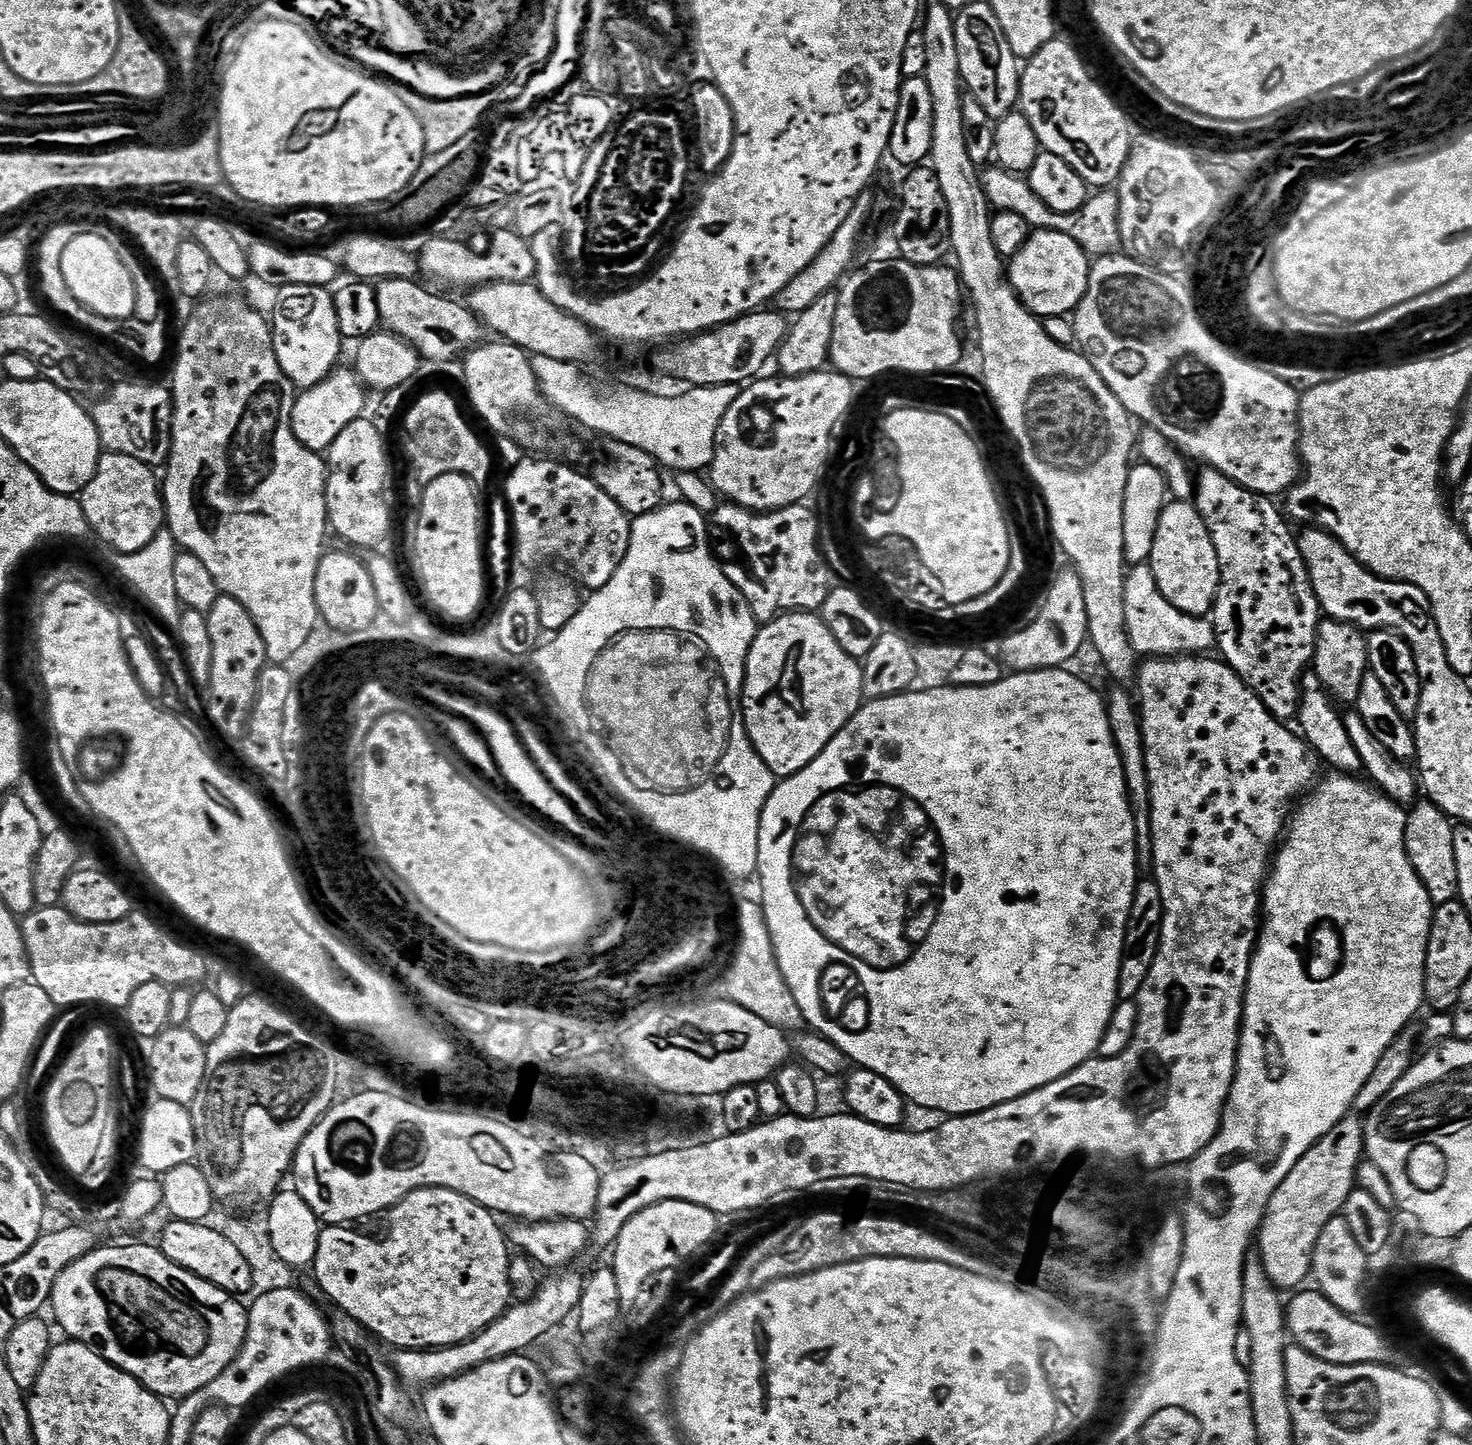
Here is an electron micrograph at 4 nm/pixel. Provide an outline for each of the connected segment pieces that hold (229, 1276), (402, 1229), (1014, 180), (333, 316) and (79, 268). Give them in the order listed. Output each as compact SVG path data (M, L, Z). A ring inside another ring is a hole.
M169 1219L167 1223L158 1241L158 1247L166 1254L166 1258L170 1258L170 1262L182 1266L186 1271L226 1292L241 1294L240 1292L253 1291L250 1264L242 1258L241 1251L229 1239L214 1229L207 1229L201 1223L191 1224L173 1219Z
M419 1188L406 1198L399 1200L387 1213L388 1229L384 1232L384 1240L375 1240L372 1236L367 1236L364 1232L355 1232L352 1226L324 1226L320 1229L318 1238L318 1254L314 1271L316 1280L320 1283L320 1288L337 1304L336 1308L345 1312L350 1318L356 1319L362 1327L366 1328L377 1341L385 1340L388 1344L393 1344L393 1349L423 1350L425 1348L445 1348L451 1344L461 1344L472 1336L477 1336L486 1326L490 1326L505 1312L512 1300L511 1286L508 1281L508 1266L510 1261L510 1245L506 1239L505 1229L500 1224L493 1213L489 1212L478 1202L458 1194L454 1190L445 1188Z
M999 166L989 167L983 173L982 183L984 193L988 196L988 203L993 209L1010 212L1012 214L1022 214L1026 218L1029 229L1039 230L1049 228L1062 234L1070 234L1078 246L1082 246L1089 257L1106 256L1115 253L1121 247L1120 227L1118 226L1118 210L1120 209L1120 197L1115 191L1100 190L1095 194L1089 195L1085 204L1077 212L1062 214L1050 210L1034 190L1030 190L1027 179L1023 175L1015 172L1007 172ZM989 170L989 172L987 172Z
M297 284L283 285L278 294L278 306L270 315L272 325L272 341L278 358L278 364L295 384L297 389L313 388L318 382L326 379L330 373L336 371L340 360L340 344L342 337L338 330L338 314L334 308L334 295L328 288L322 286L298 286Z
M85 230L72 239L66 250L62 250L62 278L66 278L70 294L74 294L74 298L78 298L78 302L94 314L121 322L131 321L135 317L134 278L130 278L130 270L122 266L122 258L118 258L110 242L106 242L99 231Z

